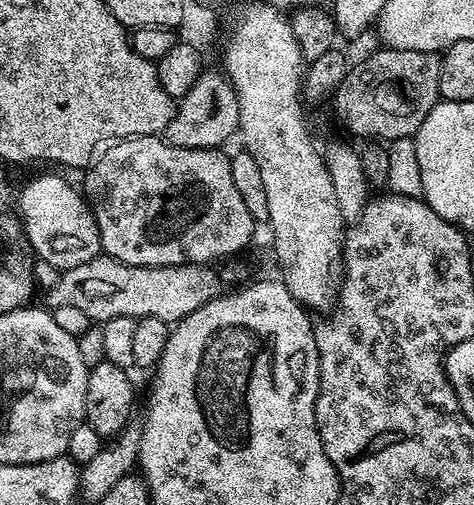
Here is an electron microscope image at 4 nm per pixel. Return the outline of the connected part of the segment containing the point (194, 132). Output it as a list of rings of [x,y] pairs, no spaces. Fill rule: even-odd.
[[[204,70],[199,73],[193,90],[189,90],[189,94],[185,94],[178,101],[165,139],[174,148],[219,148],[231,135],[236,135],[238,127],[239,103],[235,97],[234,86],[222,71]]]

